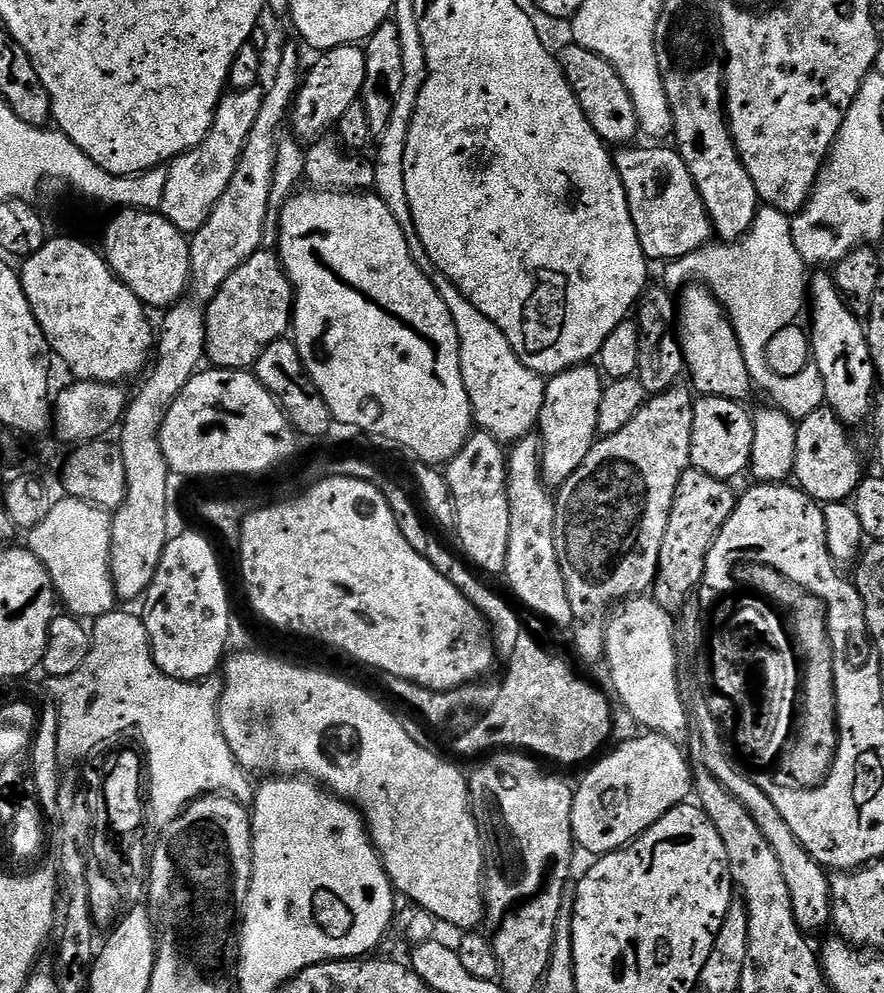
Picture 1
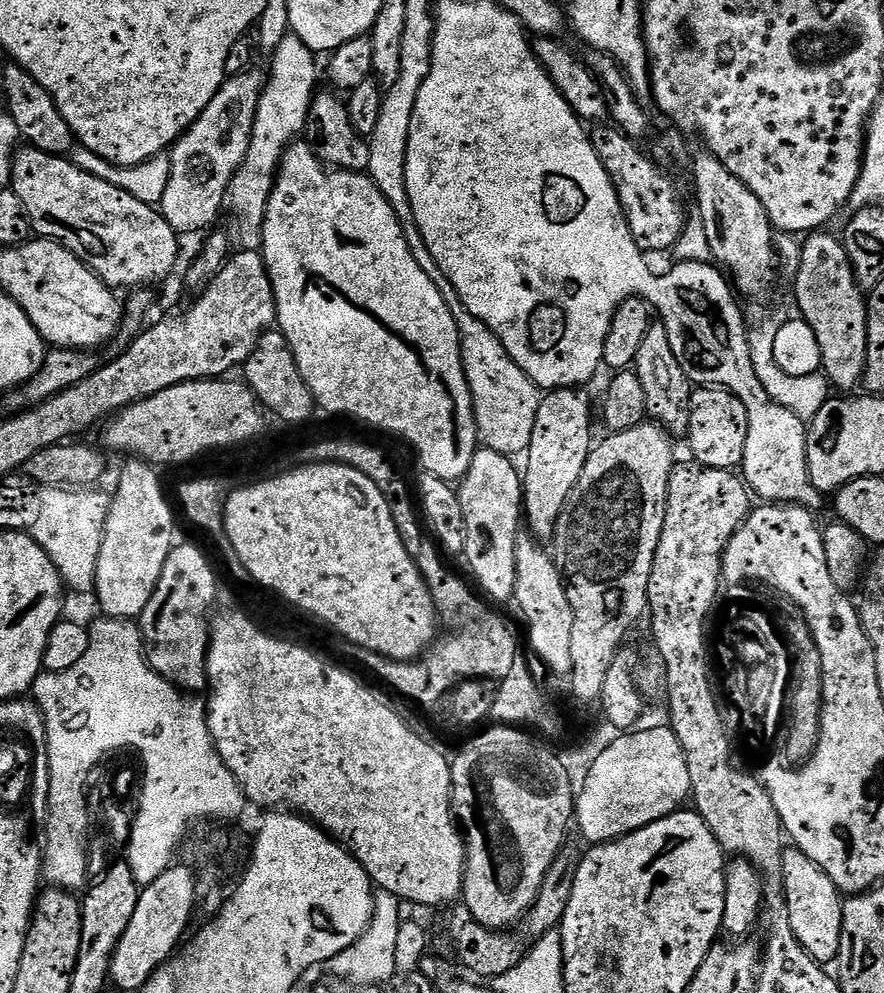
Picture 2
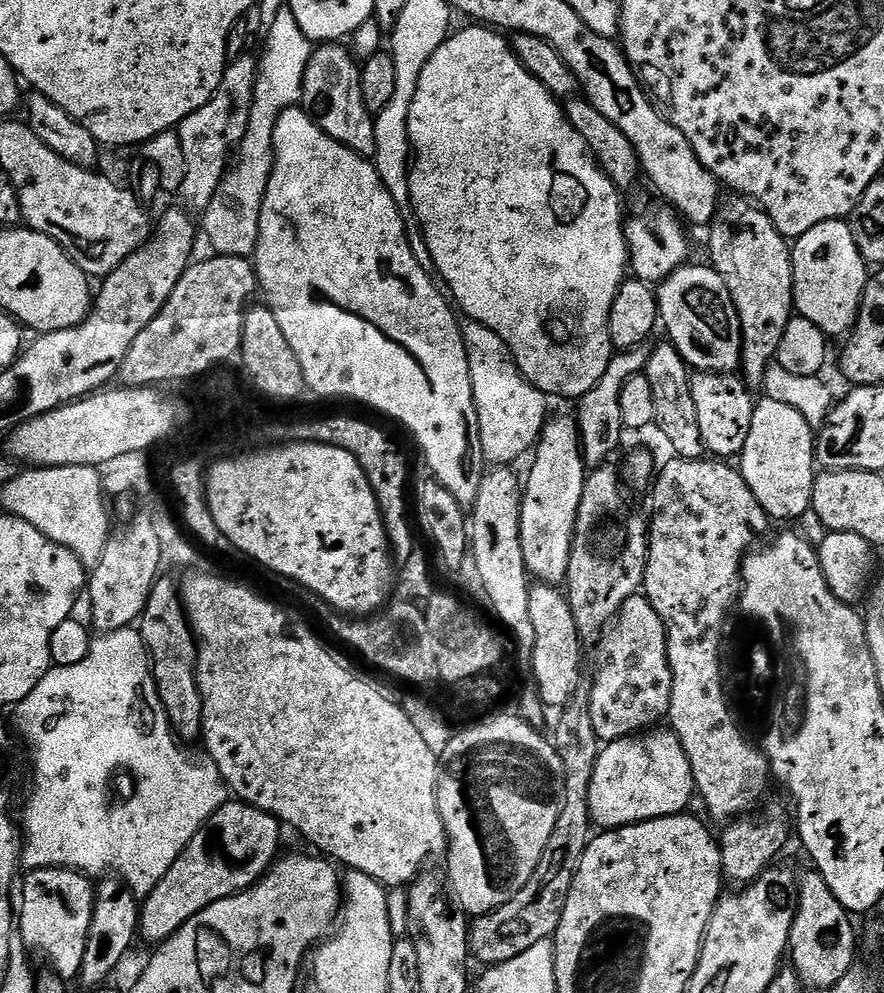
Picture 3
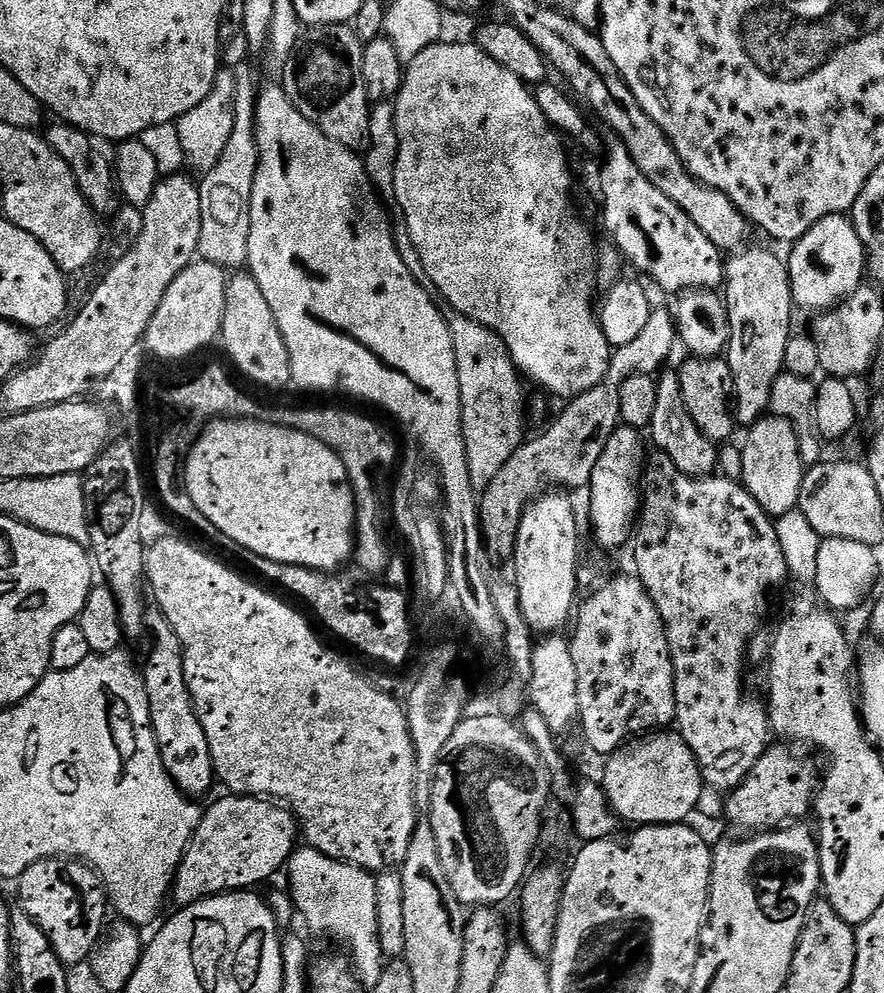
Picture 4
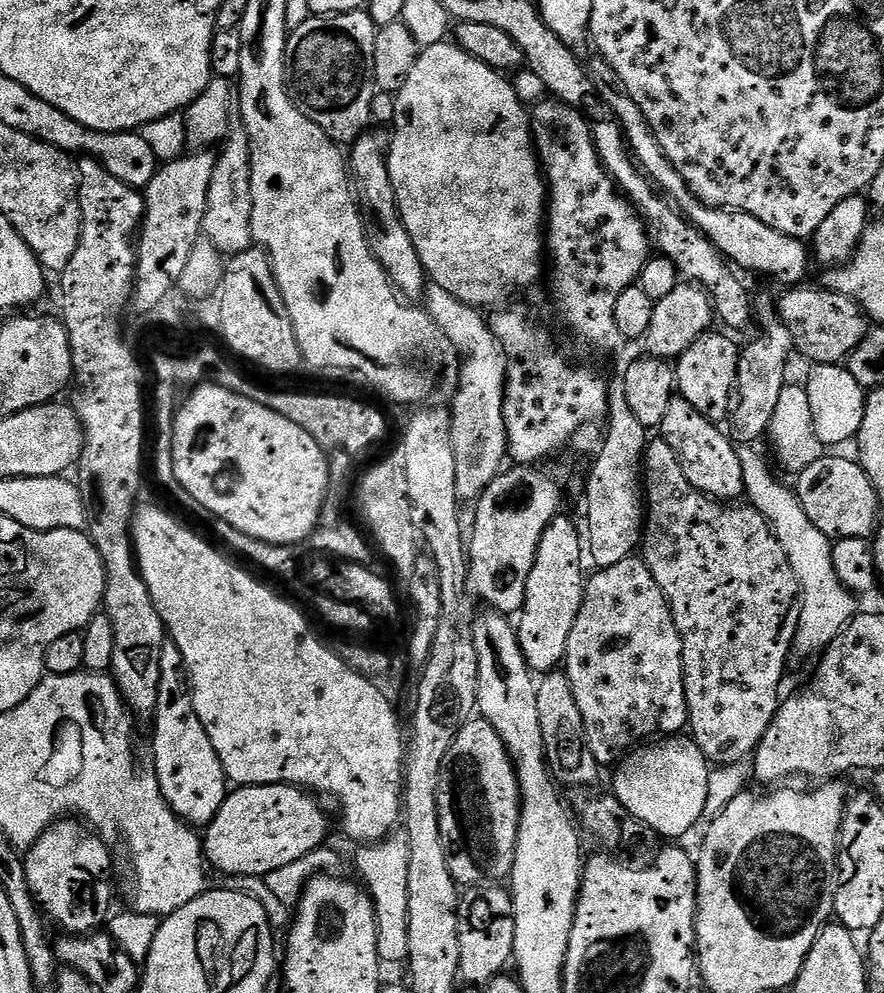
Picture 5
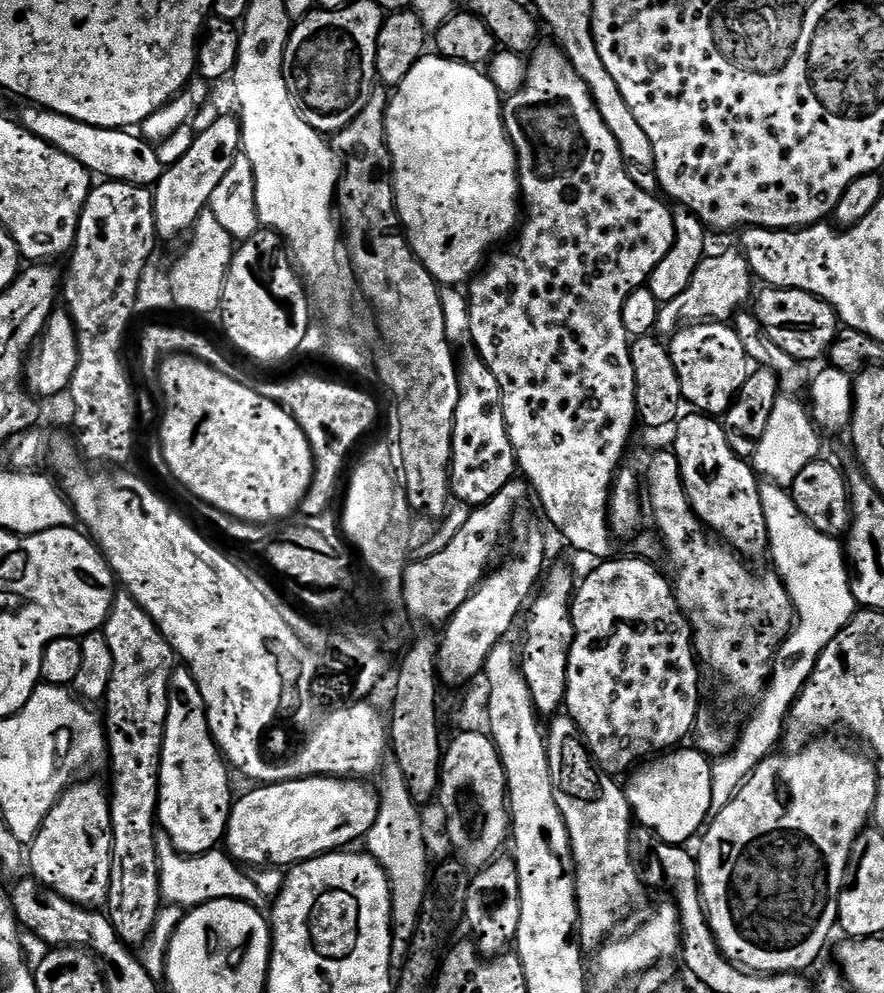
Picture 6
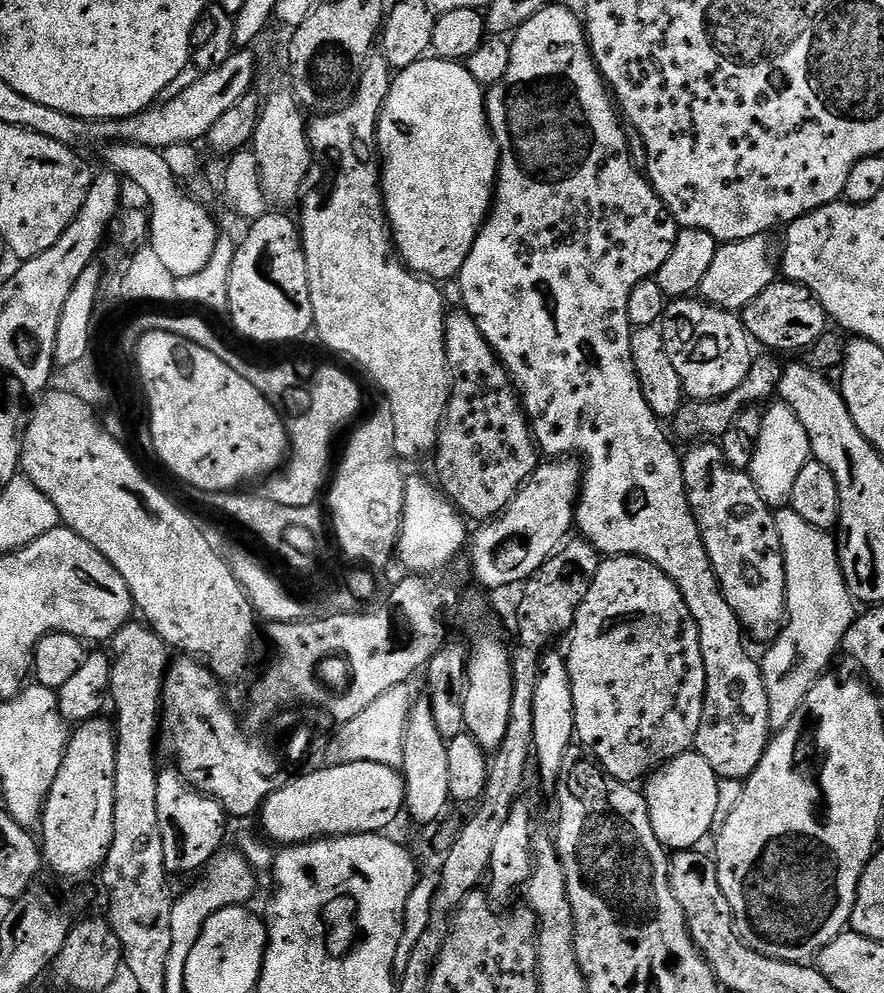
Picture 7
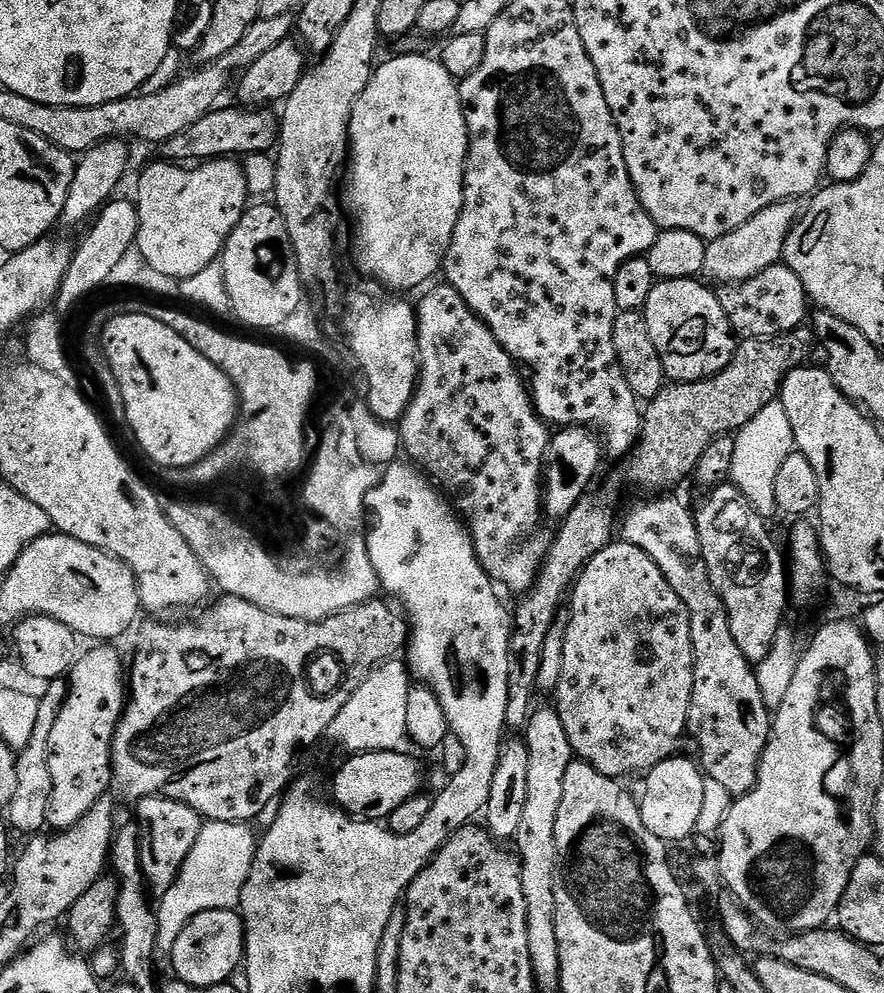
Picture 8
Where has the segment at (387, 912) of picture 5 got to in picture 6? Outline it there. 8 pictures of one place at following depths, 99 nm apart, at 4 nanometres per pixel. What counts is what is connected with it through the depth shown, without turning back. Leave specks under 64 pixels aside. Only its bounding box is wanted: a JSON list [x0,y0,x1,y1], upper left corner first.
[364,757,430,966]

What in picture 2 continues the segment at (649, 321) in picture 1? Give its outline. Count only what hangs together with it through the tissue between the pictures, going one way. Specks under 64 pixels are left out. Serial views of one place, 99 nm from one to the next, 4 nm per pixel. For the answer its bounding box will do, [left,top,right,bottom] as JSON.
[634,322,694,437]

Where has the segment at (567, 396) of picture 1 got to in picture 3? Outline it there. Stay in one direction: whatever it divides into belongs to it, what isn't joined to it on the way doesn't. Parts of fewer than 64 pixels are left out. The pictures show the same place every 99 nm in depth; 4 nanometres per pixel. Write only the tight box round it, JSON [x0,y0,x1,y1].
[520,415,586,586]

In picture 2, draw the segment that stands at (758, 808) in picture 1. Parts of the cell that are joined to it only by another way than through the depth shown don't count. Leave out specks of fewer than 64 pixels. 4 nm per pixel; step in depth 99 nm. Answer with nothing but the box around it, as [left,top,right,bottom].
[782,846,844,965]

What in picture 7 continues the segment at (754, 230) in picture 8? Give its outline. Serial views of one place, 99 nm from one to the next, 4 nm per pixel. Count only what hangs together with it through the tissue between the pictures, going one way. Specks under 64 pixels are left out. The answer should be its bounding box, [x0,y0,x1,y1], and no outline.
[699,235,778,313]

